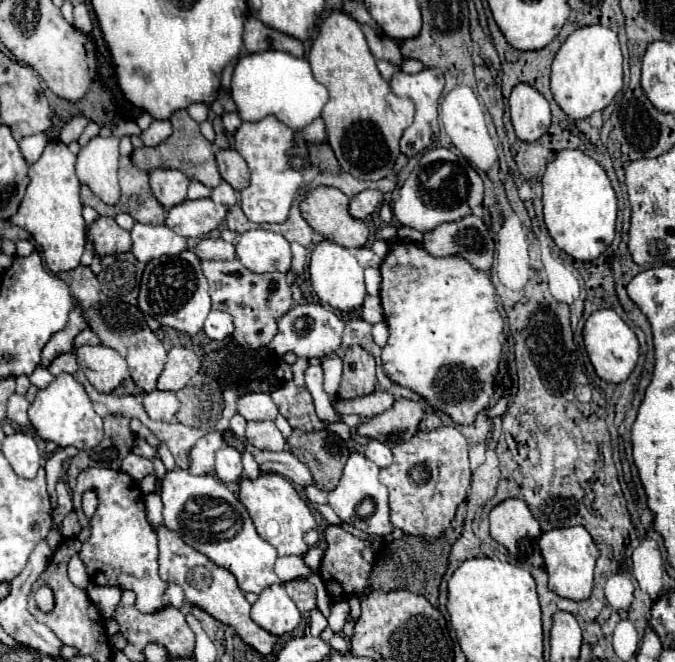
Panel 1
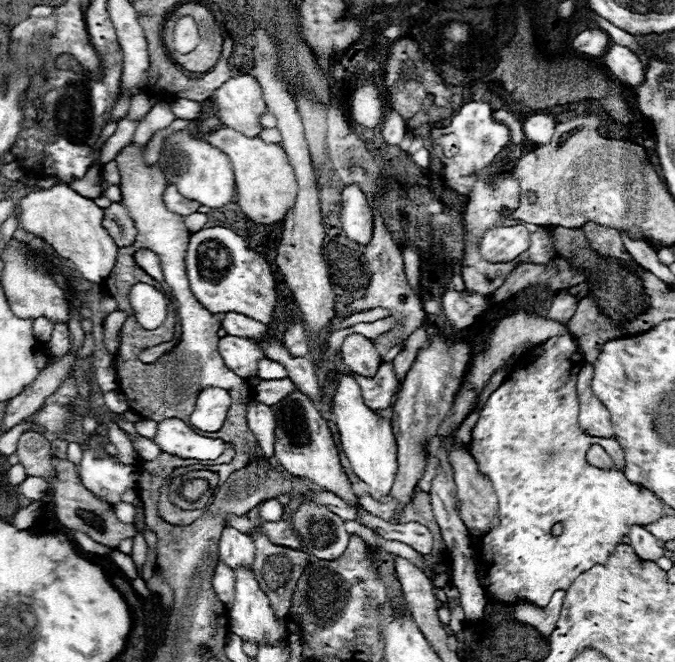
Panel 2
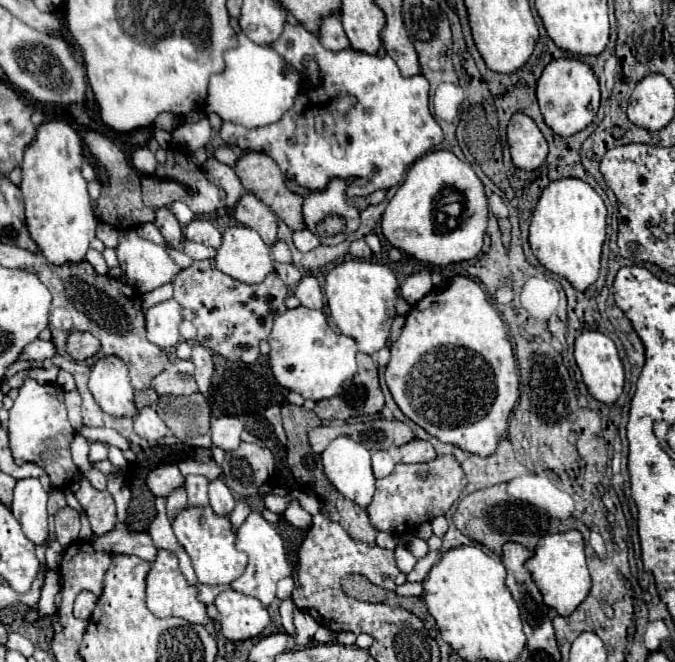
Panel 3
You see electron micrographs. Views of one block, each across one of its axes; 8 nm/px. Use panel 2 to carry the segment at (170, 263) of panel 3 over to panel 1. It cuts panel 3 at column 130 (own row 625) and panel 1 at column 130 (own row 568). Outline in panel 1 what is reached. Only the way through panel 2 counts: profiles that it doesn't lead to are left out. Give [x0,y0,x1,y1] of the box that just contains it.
[90,216,132,256]

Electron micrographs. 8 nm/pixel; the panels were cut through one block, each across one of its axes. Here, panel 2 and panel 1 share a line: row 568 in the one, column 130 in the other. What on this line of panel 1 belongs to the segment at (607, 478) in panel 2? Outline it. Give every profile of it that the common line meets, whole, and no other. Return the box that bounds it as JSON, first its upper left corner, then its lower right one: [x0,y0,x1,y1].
[72,468,166,612]

